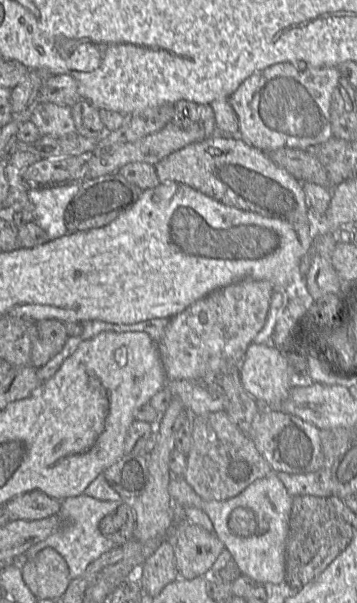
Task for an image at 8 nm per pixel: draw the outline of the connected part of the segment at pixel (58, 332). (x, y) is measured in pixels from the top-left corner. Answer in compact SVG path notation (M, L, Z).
M44 319L30 329L31 365L40 368L58 354L68 338L65 324L58 319Z

